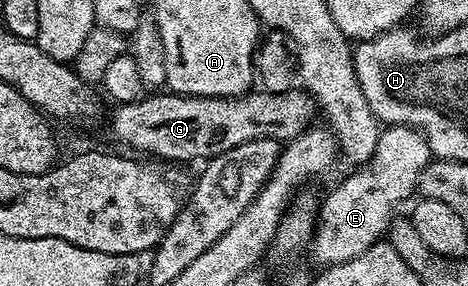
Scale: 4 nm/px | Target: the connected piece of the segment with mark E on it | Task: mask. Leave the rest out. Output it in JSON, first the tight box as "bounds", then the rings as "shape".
{"bounds":[309,125,433,267],"shape":[[[389,125],[380,132],[376,150],[367,164],[358,166],[331,194],[322,198],[319,206],[319,219],[315,223],[315,235],[311,239],[309,254],[319,267],[336,265],[357,255],[361,255],[379,241],[388,236],[391,222],[400,212],[399,204],[410,193],[414,194],[419,188],[419,176],[425,171],[427,164],[432,161],[433,154],[429,143],[417,129],[408,125]]]}

